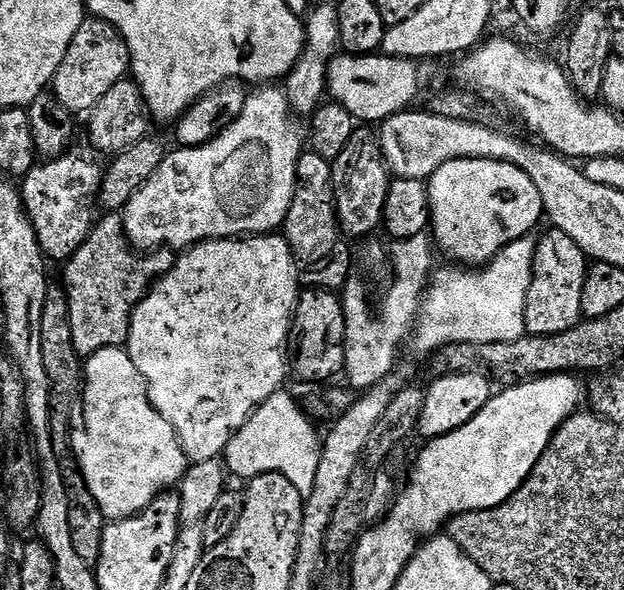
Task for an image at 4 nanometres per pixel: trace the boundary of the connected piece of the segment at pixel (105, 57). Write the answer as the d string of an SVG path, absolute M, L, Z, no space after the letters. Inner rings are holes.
M89 16L82 22L79 32L75 32L71 48L67 48L67 56L63 56L63 64L59 64L59 72L53 77L51 92L70 114L84 115L103 100L114 84L123 81L130 70L129 49L117 28L107 24L107 20Z

